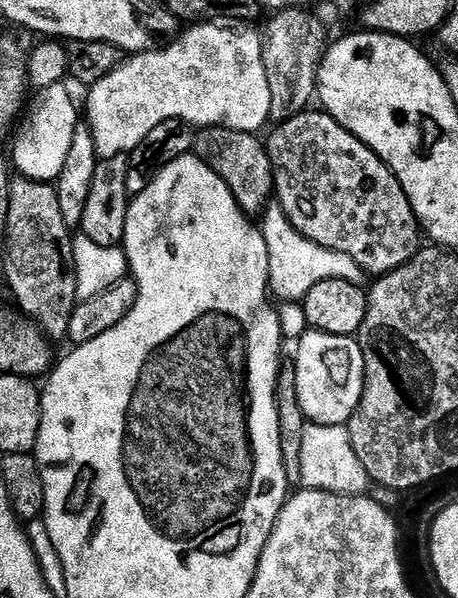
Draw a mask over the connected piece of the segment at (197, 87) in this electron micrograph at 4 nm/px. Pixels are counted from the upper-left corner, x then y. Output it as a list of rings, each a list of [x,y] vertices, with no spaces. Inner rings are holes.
[[[200,22],[189,28],[192,29],[182,33],[173,44],[165,43],[159,50],[133,55],[106,78],[91,85],[88,122],[100,160],[135,152],[146,134],[167,120],[185,120],[193,126],[223,125],[255,134],[264,123],[272,120],[270,78],[264,61],[265,37],[252,29],[255,27],[225,26],[220,22]]]

